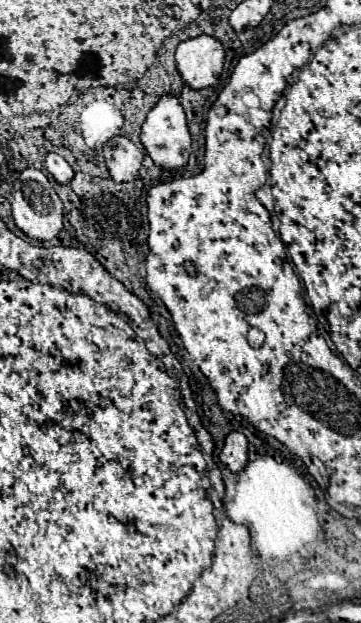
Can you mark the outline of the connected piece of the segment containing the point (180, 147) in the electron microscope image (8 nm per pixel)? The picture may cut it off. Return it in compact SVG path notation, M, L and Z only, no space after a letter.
M174 92L164 94L156 102L156 106L148 112L146 122L142 124L140 142L146 148L146 152L150 154L150 158L154 160L154 164L158 164L166 170L176 170L188 162L192 140L190 140L190 130L188 130L188 122L186 122L186 112L178 100L178 94L174 94Z

